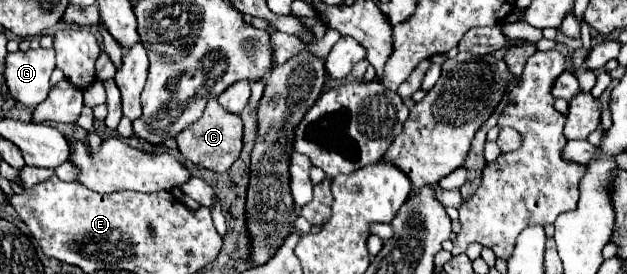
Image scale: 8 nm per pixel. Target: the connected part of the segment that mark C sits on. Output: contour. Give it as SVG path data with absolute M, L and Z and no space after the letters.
M210 99L204 109L204 115L194 125L178 133L176 141L178 141L178 151L196 167L224 173L230 169L230 165L238 159L242 151L242 119L240 115L222 109L222 105L218 105L216 99Z

